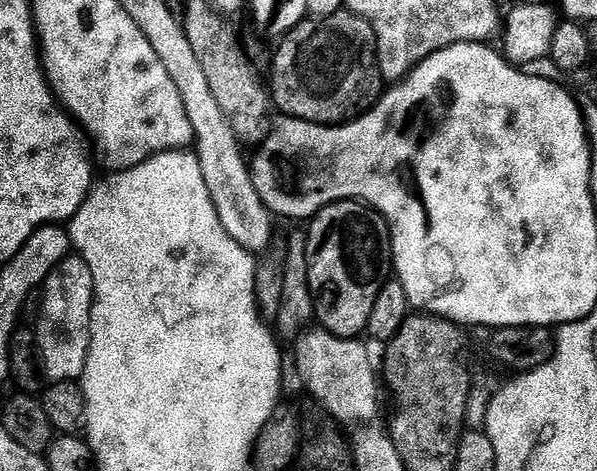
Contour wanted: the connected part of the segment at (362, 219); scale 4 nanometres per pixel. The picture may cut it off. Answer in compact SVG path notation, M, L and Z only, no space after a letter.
M341 200L323 208L309 221L308 228L308 282L317 323L342 340L361 337L368 326L376 294L380 294L392 272L390 227L373 208L357 200Z

